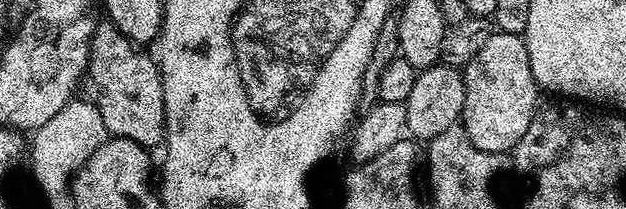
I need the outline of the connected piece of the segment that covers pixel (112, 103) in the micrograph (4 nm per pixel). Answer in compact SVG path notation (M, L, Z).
M110 22L97 23L87 75L96 83L100 97L95 97L94 103L102 114L109 137L132 140L145 150L152 150L164 138L164 91L159 63L140 52L143 51Z

